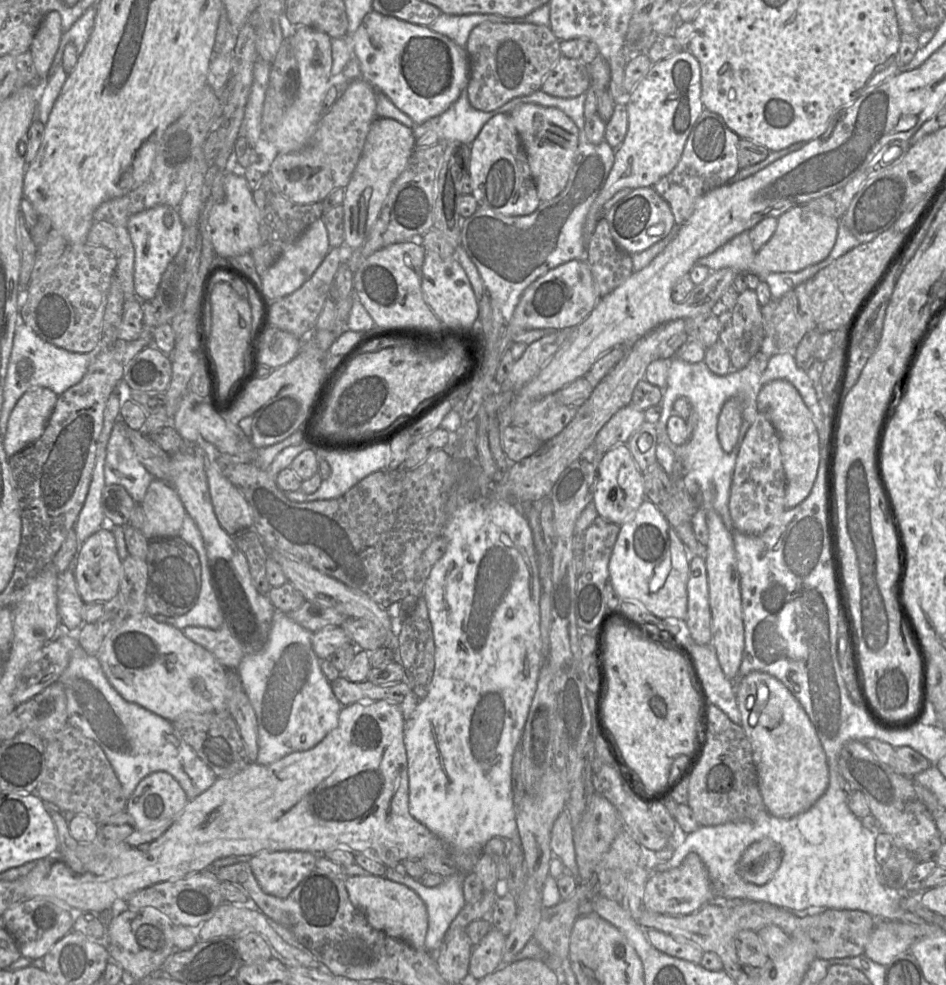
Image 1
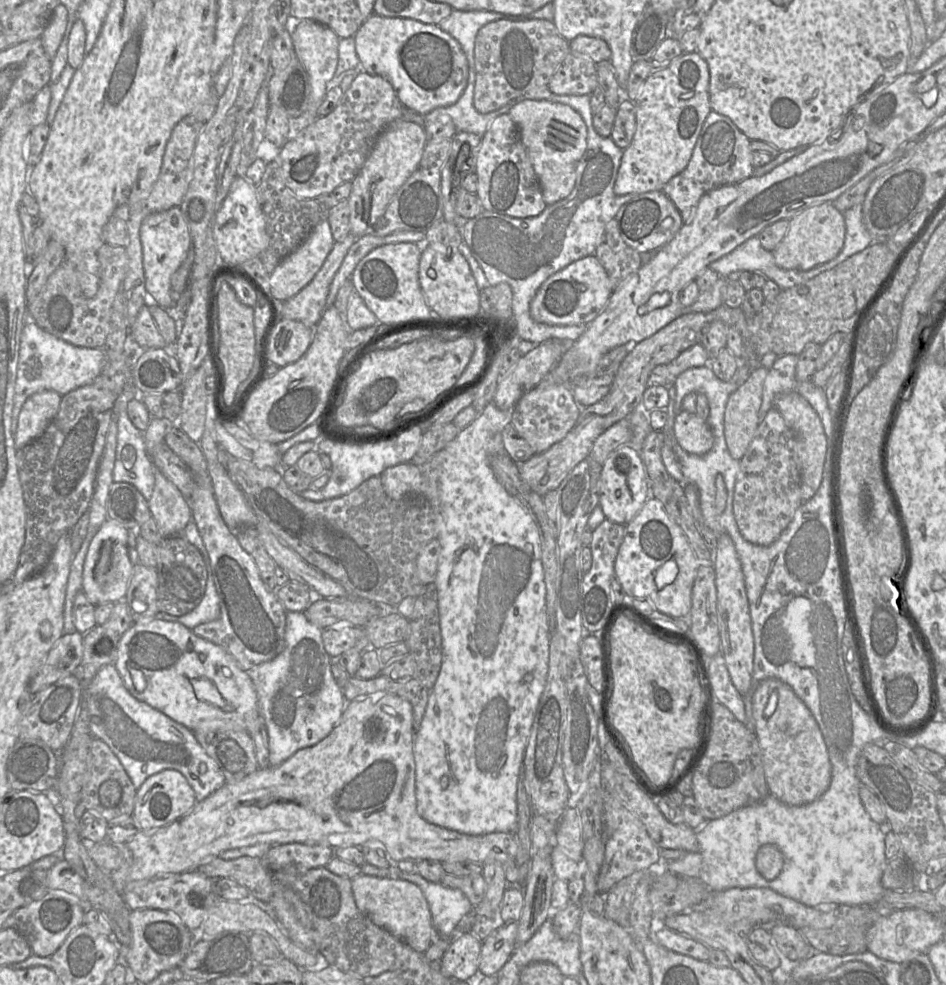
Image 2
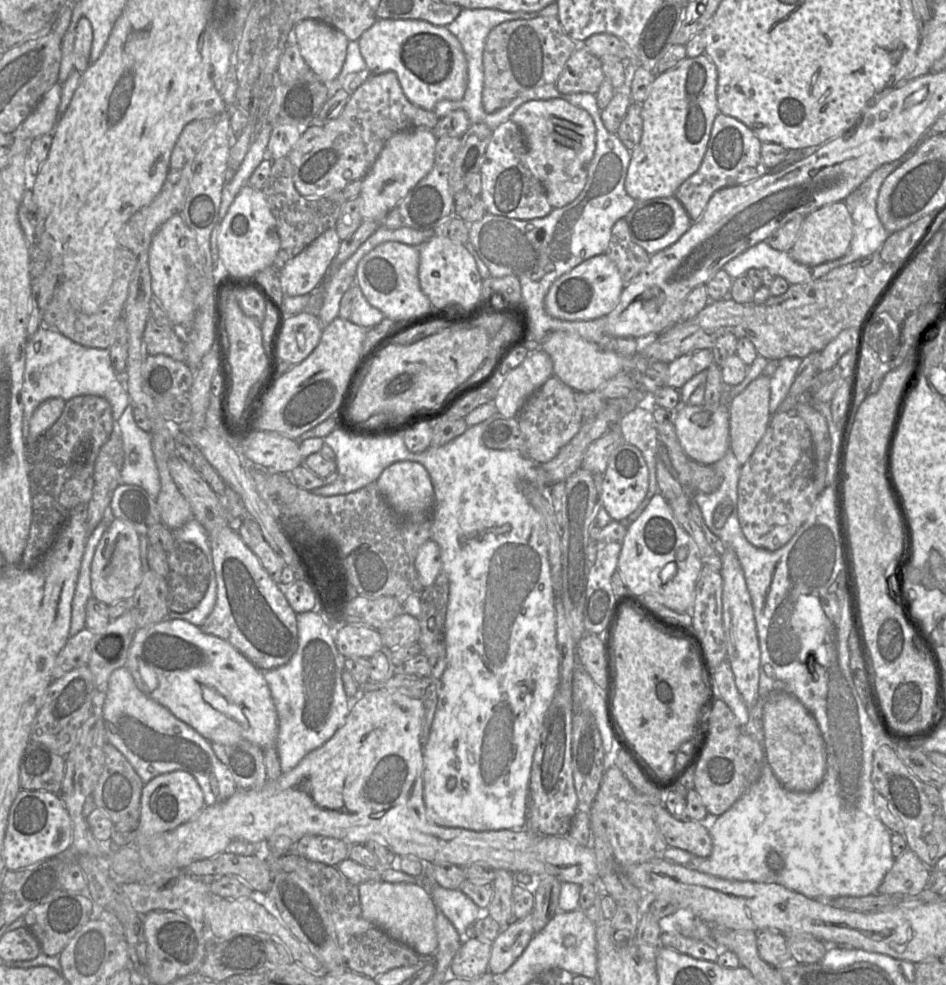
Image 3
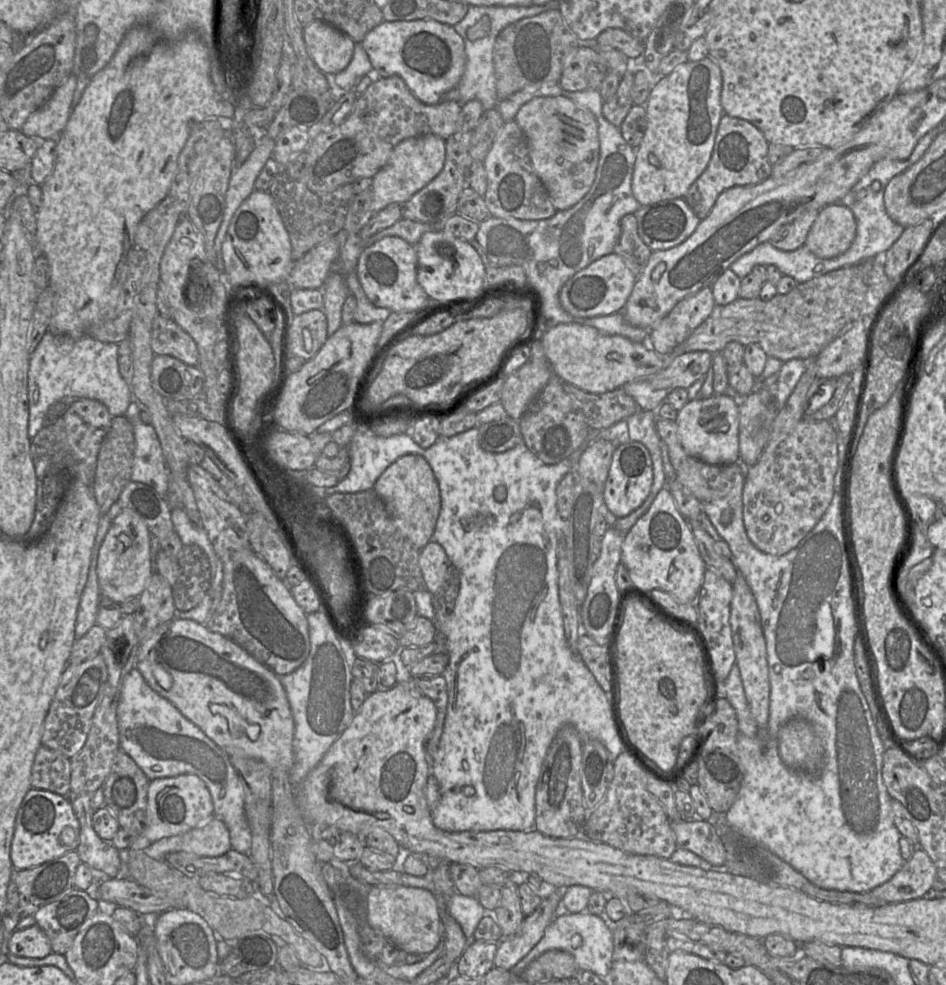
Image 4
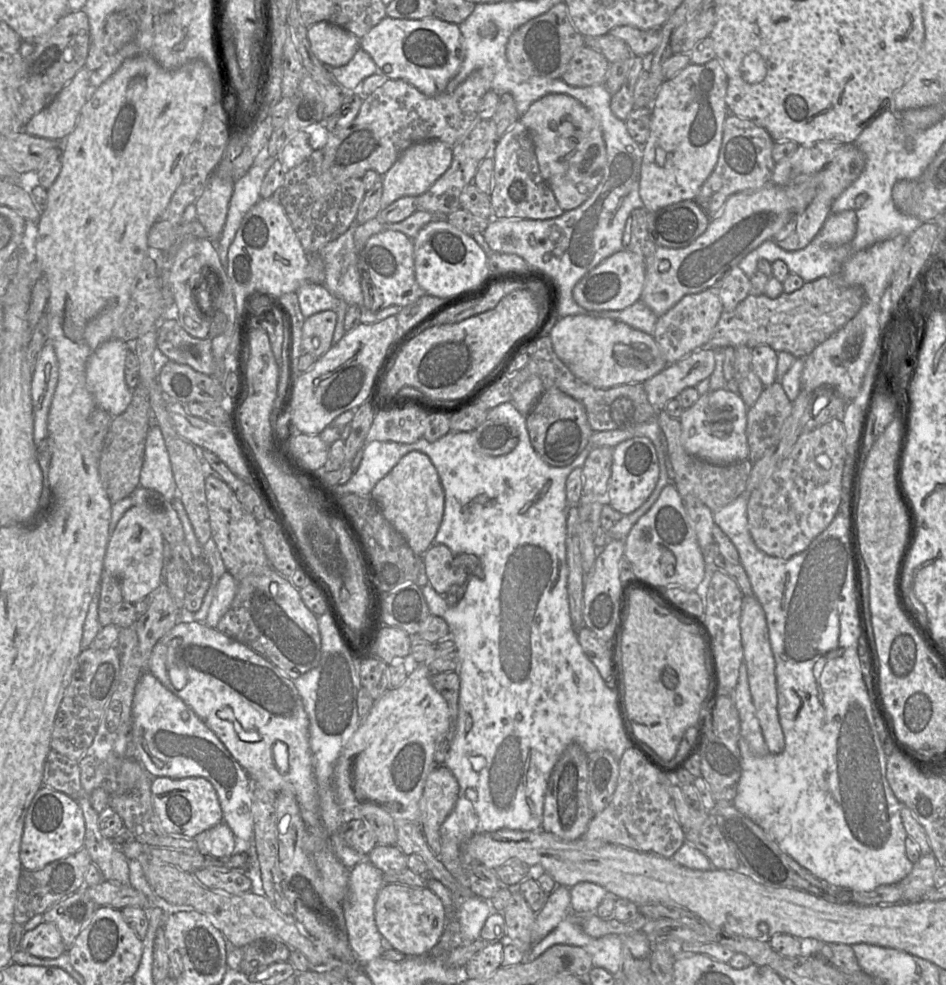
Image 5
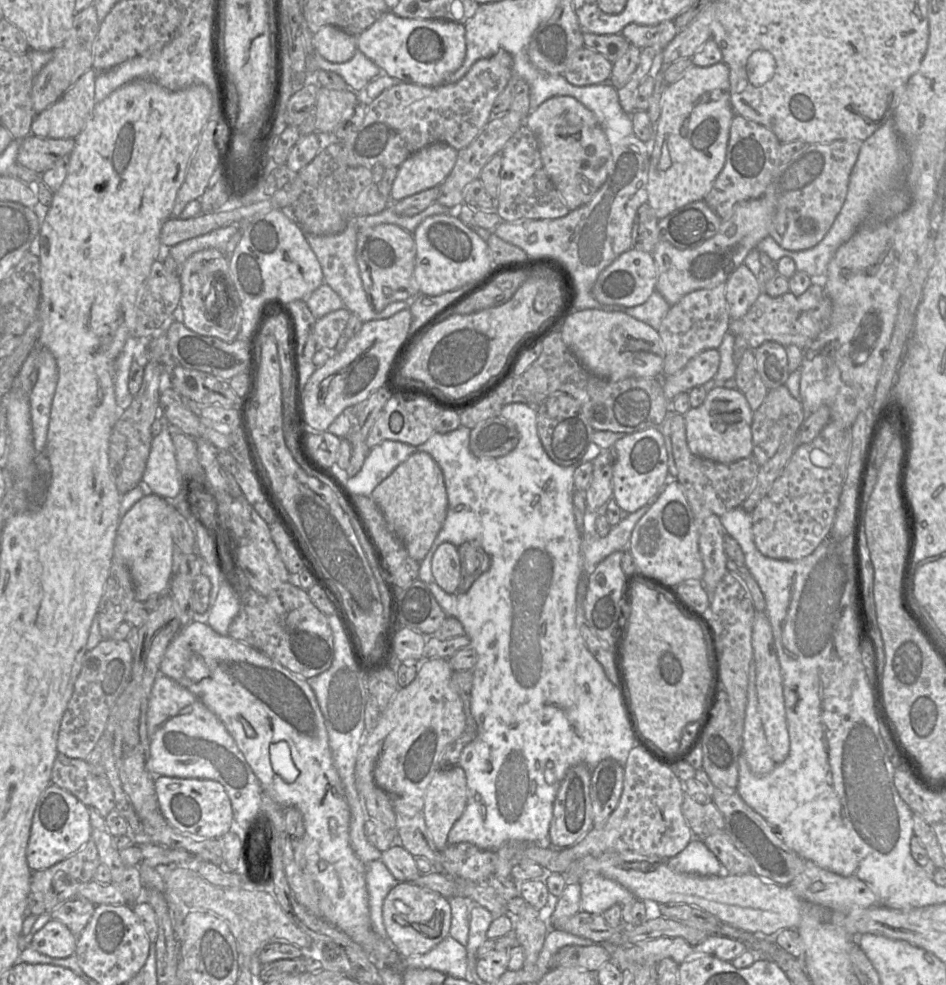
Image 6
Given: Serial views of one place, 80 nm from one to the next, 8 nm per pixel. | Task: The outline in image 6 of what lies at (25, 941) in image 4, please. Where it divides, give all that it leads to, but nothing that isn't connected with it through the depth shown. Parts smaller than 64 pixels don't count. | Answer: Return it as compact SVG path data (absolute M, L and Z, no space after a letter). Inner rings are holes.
M50 920L35 933L30 947L52 958L68 958L75 954L78 938L58 920Z

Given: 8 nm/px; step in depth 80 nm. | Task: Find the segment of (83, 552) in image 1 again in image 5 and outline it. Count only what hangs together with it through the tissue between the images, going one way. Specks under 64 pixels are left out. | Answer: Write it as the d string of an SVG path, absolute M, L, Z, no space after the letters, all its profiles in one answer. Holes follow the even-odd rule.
M132 506L119 520L110 536L104 558L104 571L120 580L123 601L135 603L149 597L164 583L165 540L151 517Z

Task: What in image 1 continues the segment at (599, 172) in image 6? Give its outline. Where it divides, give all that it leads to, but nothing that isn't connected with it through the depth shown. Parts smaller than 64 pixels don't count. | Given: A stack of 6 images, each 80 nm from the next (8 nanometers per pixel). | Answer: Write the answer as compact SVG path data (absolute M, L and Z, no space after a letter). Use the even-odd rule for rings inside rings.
M519 104L509 113L526 153L540 201L555 198L565 188L577 157L579 130L558 108Z

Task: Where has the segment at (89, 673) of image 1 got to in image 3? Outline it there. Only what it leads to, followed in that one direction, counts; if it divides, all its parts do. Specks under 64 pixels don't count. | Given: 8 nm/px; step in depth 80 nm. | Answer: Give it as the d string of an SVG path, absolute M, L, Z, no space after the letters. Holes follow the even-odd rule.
M126 667L110 675L103 718L107 742L127 758L145 784L169 772L189 772L201 787L206 805L224 802L238 790L231 772L218 759L211 742L144 694Z

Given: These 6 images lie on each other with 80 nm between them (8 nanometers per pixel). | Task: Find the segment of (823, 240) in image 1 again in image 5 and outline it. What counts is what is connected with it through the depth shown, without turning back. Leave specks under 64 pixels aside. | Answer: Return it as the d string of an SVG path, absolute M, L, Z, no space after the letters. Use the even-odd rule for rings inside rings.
M854 211L830 213L819 235L829 245L839 247L852 241L856 234L857 217Z

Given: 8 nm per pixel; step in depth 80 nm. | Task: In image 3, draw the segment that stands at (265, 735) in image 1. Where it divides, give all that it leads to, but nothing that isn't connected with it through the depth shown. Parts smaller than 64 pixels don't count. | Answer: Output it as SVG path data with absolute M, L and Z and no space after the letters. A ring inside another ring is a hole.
M317 611L299 613L297 618L298 649L290 661L278 668L263 671L270 686L278 713L279 732L276 750L283 773L291 771L310 752L324 745L345 722L350 710L350 698L344 691L342 671L345 658L337 649L332 624Z

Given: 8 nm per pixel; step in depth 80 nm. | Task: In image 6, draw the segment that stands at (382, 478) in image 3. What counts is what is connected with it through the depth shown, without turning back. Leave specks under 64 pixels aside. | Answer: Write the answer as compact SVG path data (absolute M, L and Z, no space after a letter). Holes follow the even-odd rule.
M426 452L413 453L373 490L370 497L410 557L420 563L440 532L448 508L443 473L435 460Z

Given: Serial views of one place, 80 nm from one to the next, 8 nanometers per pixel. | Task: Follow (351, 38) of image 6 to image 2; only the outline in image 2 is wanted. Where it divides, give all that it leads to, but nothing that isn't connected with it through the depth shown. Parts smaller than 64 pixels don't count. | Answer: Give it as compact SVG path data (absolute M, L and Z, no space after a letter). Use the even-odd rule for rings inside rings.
M313 20L292 21L291 38L297 58L309 76L311 87L307 110L298 118L289 118L289 140L294 139L300 131L307 128L317 117L317 111L326 95L328 82L334 77L338 65L338 47L340 38L329 27Z

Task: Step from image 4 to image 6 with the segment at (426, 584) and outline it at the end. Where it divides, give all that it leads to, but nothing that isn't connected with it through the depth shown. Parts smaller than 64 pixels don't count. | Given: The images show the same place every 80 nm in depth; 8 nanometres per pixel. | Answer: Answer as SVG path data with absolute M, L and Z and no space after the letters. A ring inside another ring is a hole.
M442 543L435 551L431 571L434 582L446 593L456 592L461 581L461 564L458 548L451 543Z

